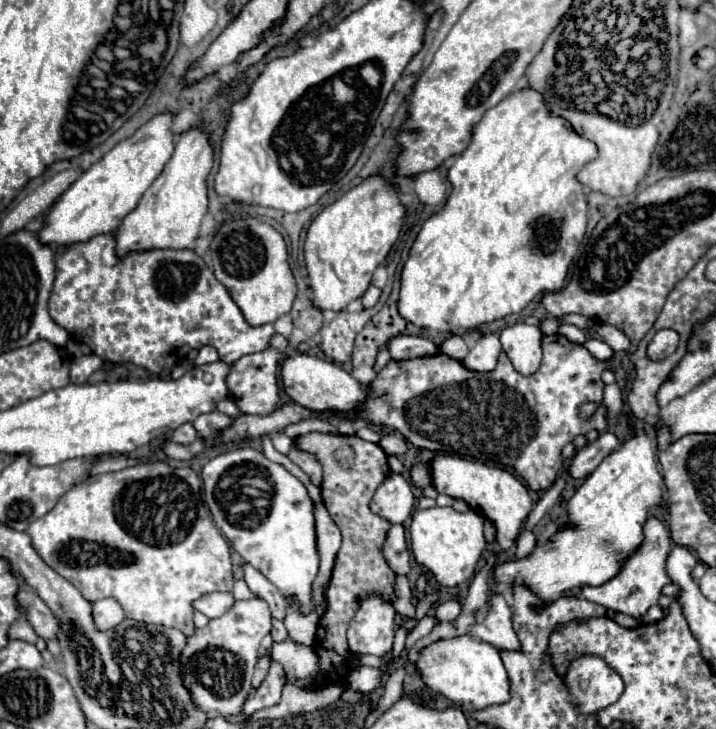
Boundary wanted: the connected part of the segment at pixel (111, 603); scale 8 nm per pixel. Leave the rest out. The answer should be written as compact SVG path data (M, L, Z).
M112 597L98 599L94 603L94 621L96 621L96 627L102 631L114 629L116 625L120 625L124 621L122 605Z

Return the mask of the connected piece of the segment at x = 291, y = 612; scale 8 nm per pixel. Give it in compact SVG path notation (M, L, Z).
M290 603L284 623L292 641L298 641L302 645L314 645L314 633L318 627L318 617L314 611L310 615L300 615L296 603Z

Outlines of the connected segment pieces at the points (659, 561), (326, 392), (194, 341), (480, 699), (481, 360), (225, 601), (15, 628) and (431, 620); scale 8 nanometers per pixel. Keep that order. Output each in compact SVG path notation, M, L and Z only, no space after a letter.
M650 515L644 523L644 541L638 545L638 549L632 555L628 555L624 559L618 575L614 575L610 581L606 581L600 587L582 585L580 597L584 597L586 601L592 601L592 603L598 603L614 613L626 613L626 615L632 615L636 621L642 621L646 611L658 603L660 589L668 583L668 575L664 569L668 551L670 551L670 533L662 525L660 519Z
M296 353L286 357L282 361L280 373L282 373L284 391L290 395L290 399L312 411L336 411L342 417L350 417L356 405L366 397L364 385L352 379L342 367L306 353Z
M104 233L104 235L96 235L92 237L90 241L84 241L84 243L70 243L70 245L62 245L58 249L54 249L54 257L56 257L56 281L54 281L54 289L52 289L52 295L50 295L50 317L62 325L70 335L72 339L80 341L80 343L86 343L92 353L96 353L98 357L102 357L102 361L114 361L114 363L134 363L134 365L142 365L144 369L148 369L150 373L154 375L160 375L160 377L168 377L170 375L170 369L172 365L176 363L182 363L188 355L188 347L190 349L200 349L204 345L210 345L218 351L220 359L228 365L232 365L238 357L242 355L248 355L248 353L256 353L256 351L262 351L266 349L270 337L274 335L274 327L270 323L262 325L262 327L254 327L250 325L242 311L238 309L238 305L232 301L232 297L228 295L226 287L214 277L212 269L204 263L202 257L198 257L194 251L190 249L150 249L150 251L132 251L128 253L126 257L120 257L116 255L116 233Z
M460 635L448 639L438 639L432 645L420 651L416 661L416 671L422 681L436 693L448 697L464 713L484 709L488 705L506 703L508 693L508 675L500 659L500 651L484 641L478 641L470 635Z
M486 333L470 349L470 353L464 359L464 365L472 371L490 371L490 369L494 369L500 351L502 351L502 345L498 341L498 335Z
M208 593L208 595L202 595L200 599L196 599L192 603L194 611L200 611L204 613L206 617L220 617L222 613L226 613L230 607L234 605L234 597L232 593Z
M20 617L18 621L14 621L14 625L10 627L10 639L22 639L26 643L36 643L38 641L38 635L34 631L34 627L24 619Z
M426 615L423 617L416 627L406 637L405 649L409 652L417 640L425 637L433 630L433 627L437 624L434 616Z

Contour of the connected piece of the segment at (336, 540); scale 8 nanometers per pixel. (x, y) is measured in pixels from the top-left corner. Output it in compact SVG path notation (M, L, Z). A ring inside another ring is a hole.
M316 503L314 509L316 517L316 537L318 537L318 551L322 553L322 565L318 573L318 581L314 581L314 605L318 605L322 597L322 585L328 581L328 575L332 573L336 553L340 549L340 529L332 521L330 513L322 503Z

